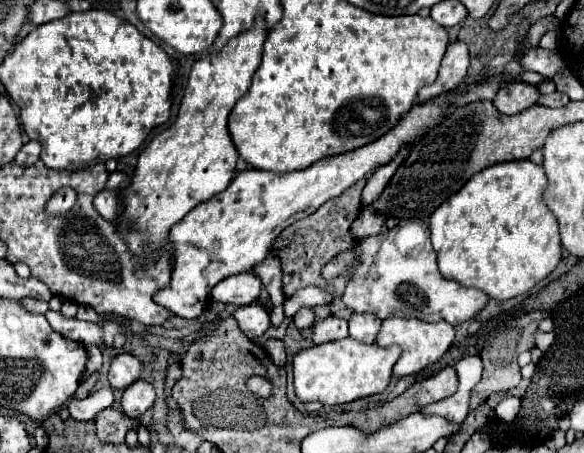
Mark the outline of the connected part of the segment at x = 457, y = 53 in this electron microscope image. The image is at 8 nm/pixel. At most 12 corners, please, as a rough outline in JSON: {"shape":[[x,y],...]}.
{"shape":[[463,40],[447,46],[439,76],[419,90],[417,102],[463,84],[469,50]]}

